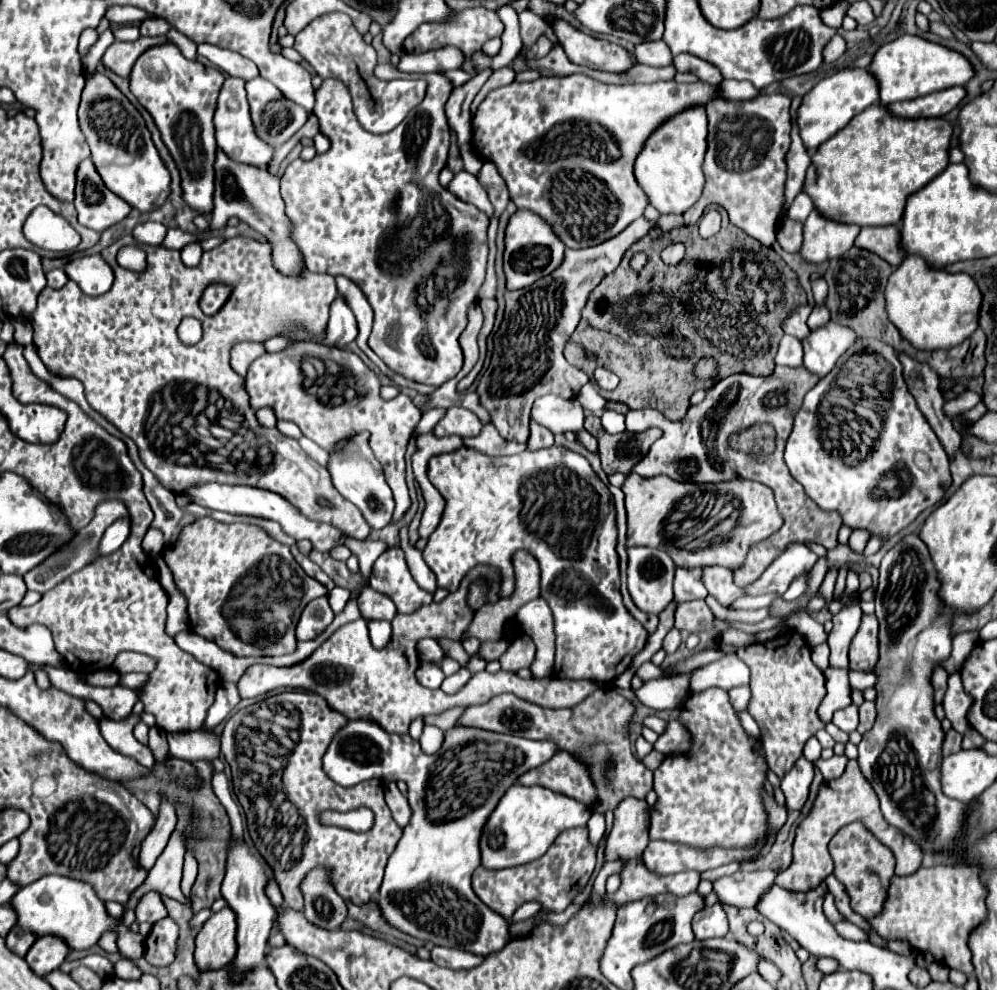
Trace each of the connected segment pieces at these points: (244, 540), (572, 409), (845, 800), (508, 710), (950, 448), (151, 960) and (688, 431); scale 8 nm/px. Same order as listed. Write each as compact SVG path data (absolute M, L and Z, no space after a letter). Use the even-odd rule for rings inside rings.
M203 517L185 525L175 545L163 549L163 559L173 573L175 587L187 599L189 623L197 635L215 641L231 655L255 657L255 653L259 653L261 657L261 647L265 645L251 645L251 641L243 641L223 617L223 605L235 583L241 581L249 569L257 567L257 563L261 563L267 553L277 555L277 545L279 543L257 525L221 523L211 517ZM255 647L259 647L259 651L255 651Z
M545 395L535 401L531 417L553 433L581 431L583 429L583 407L577 399L563 399L559 395Z
M849 761L845 773L839 779L825 781L819 787L819 795L817 795L817 801L815 801L811 813L797 827L797 835L795 835L795 843L793 843L793 863L789 865L789 869L785 873L781 873L775 879L775 883L783 889L803 891L803 893L819 887L823 883L823 879L829 873L833 873L833 859L827 853L827 845L829 845L831 837L841 827L845 827L853 821L863 821L873 831L873 835L877 835L877 839L881 839L881 843L885 843L887 847L893 849L895 859L897 859L895 875L905 877L905 875L913 875L915 871L919 871L921 861L923 861L921 847L909 835L905 835L897 827L885 823L885 819L881 817L881 811L879 811L879 799L877 799L875 791L869 787L869 781L861 775L857 761Z
M597 689L573 709L545 709L535 703L523 701L513 693L503 693L495 695L483 705L469 707L459 719L459 725L535 741L553 741L559 751L569 751L575 759L587 765L589 777L597 789L597 807L593 807L593 811L605 815L607 811L615 811L623 799L645 799L647 793L653 789L653 773L631 755L629 725L633 721L633 715L635 705L617 689Z
M897 353L897 357L903 365L903 379L907 383L907 389L915 397L919 411L925 415L927 423L939 437L949 459L953 459L953 455L961 447L961 435L953 431L951 419L943 411L945 401L939 393L939 375L931 371L925 363L919 363L905 353Z
M173 917L159 919L145 939L145 959L149 965L167 967L173 963L177 953L177 937L179 925Z
M777 365L775 371L767 377L753 377L747 373L729 375L719 379L713 387L707 389L705 399L699 405L691 405L683 421L669 421L657 409L641 409L641 411L627 411L627 429L629 431L645 431L649 427L659 427L663 431L661 439L653 443L649 455L633 467L635 473L643 477L667 475L675 481L693 481L693 483L719 483L725 479L753 479L765 483L773 489L777 499L777 509L785 519L779 533L773 533L769 539L753 545L747 555L747 561L741 569L735 571L737 585L745 587L753 583L769 563L781 555L781 551L793 541L813 541L823 545L825 549L837 547L837 533L841 529L841 515L837 511L823 511L819 509L803 491L803 487L791 477L785 461L783 451L787 437L793 427L793 417L797 409L803 405L803 397L807 391L819 381L815 373L805 367L781 367ZM753 423L771 423L777 431L777 453L769 459L755 459L745 453L733 451L727 443L729 433L743 431Z

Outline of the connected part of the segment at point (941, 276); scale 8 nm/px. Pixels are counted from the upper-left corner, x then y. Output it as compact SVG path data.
M909 255L905 263L889 277L887 315L891 323L917 349L949 349L959 345L979 327L981 291L967 273L947 273L933 269L923 257Z

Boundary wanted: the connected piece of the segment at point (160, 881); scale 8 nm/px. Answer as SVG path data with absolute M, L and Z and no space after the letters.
M177 805L177 827L165 847L165 851L159 855L155 867L149 871L147 881L137 888L131 895L130 900L124 906L126 909L135 909L141 898L149 891L159 891L161 895L167 895L185 907L191 909L191 899L183 895L179 883L181 883L181 869L183 869L183 855L187 849L187 839L183 835L185 823L187 823L189 809L185 805Z

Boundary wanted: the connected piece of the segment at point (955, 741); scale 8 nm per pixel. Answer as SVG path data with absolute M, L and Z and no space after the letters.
M949 729L945 733L945 741L943 741L943 757L953 755L957 751L961 751L961 735L955 729Z

